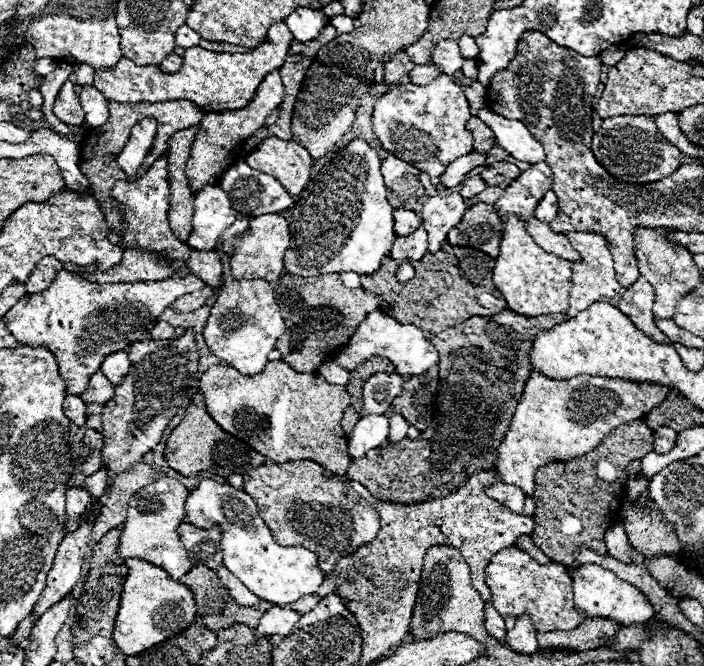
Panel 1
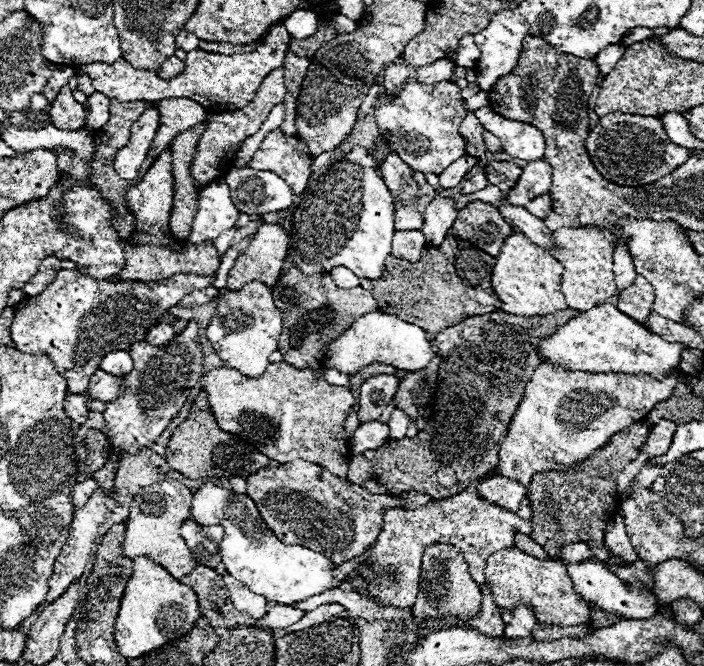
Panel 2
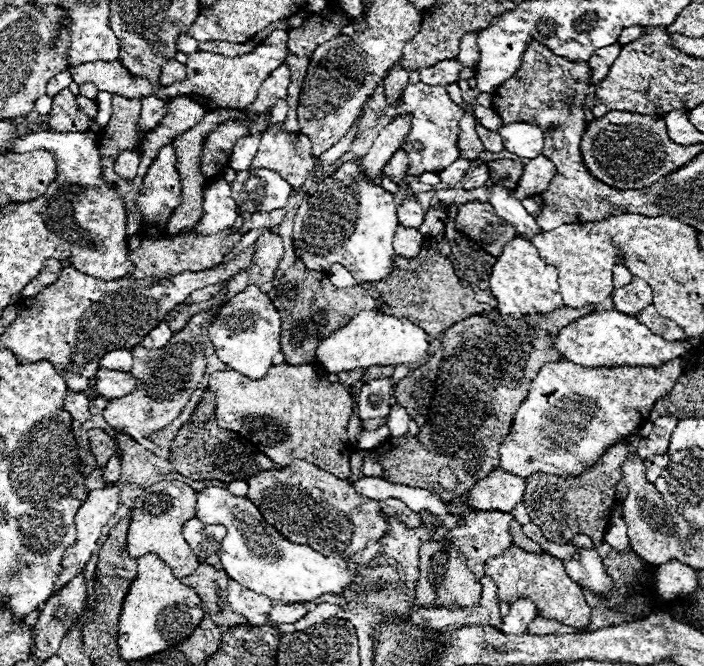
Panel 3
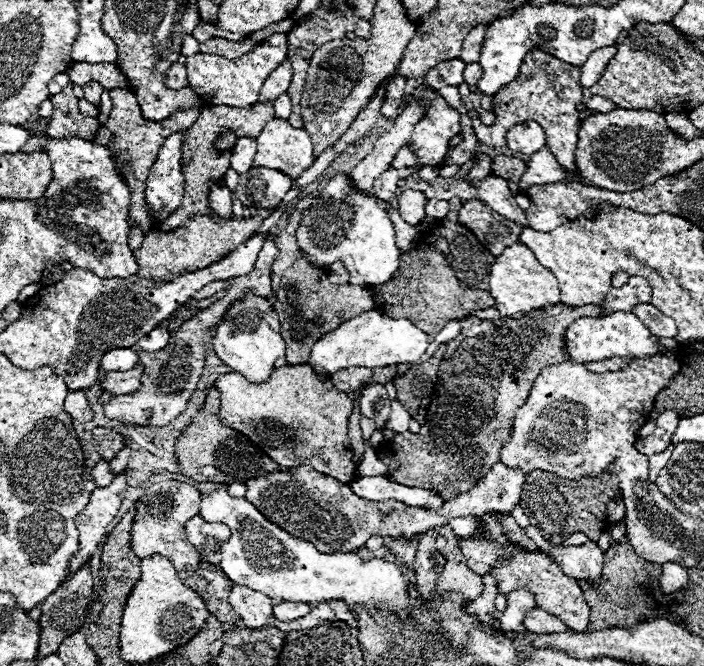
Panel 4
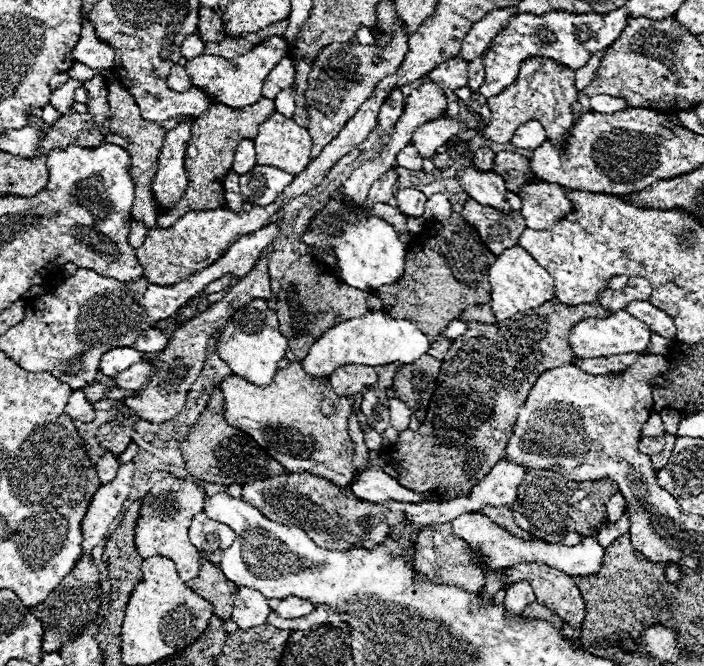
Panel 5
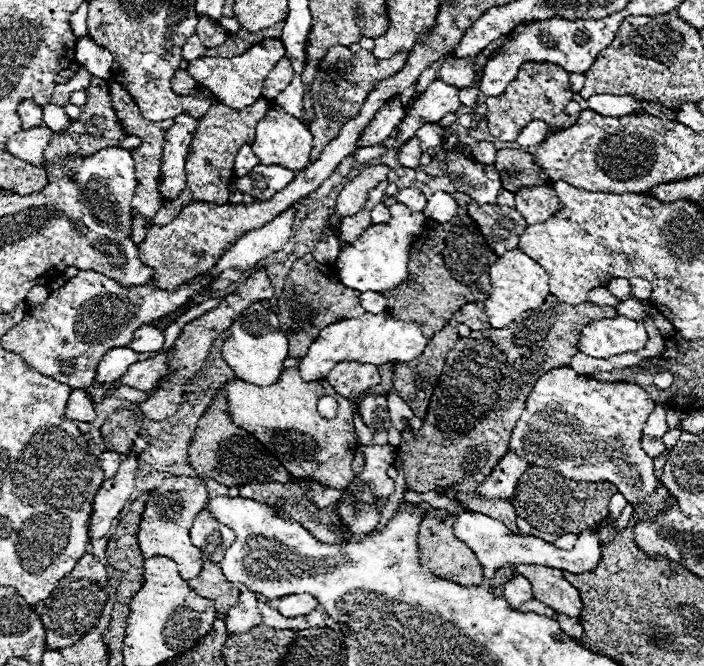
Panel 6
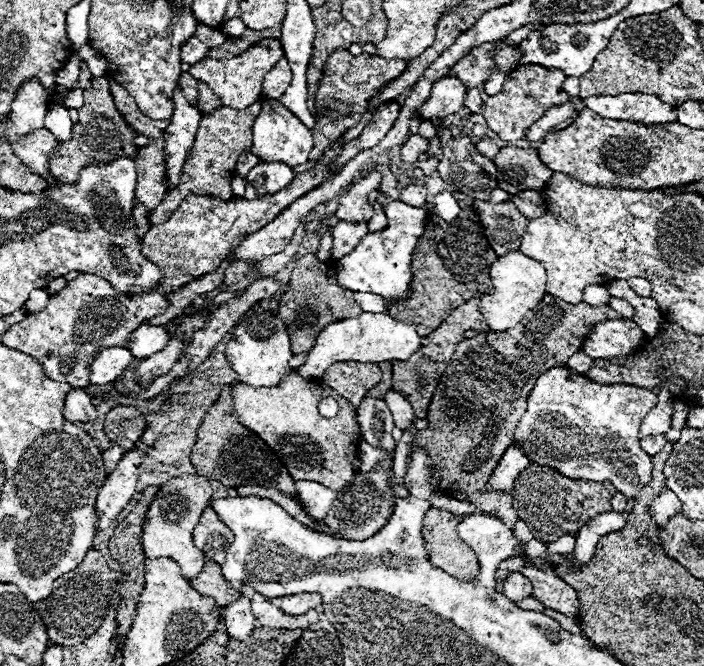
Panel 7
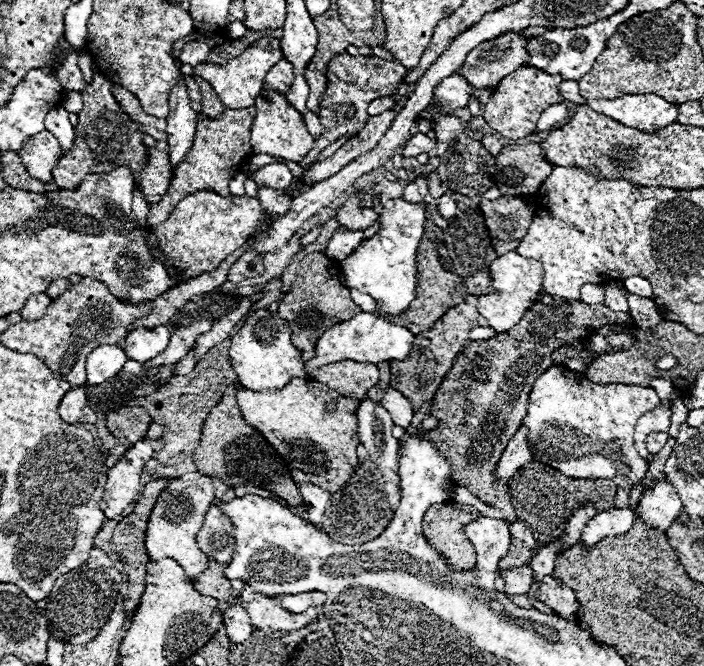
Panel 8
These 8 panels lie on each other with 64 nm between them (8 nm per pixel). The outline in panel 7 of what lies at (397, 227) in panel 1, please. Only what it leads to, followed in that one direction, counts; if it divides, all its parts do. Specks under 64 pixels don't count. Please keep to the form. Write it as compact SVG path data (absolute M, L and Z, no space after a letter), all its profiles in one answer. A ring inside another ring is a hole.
M410 184L402 190L400 194L400 202L422 208L426 204L426 188L422 184Z

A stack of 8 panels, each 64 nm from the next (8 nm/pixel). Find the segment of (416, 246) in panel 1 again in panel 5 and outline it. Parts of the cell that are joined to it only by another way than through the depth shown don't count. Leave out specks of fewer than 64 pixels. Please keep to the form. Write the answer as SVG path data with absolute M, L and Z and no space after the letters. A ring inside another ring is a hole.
M374 204L374 210L372 210L372 212L374 212L374 216L380 216L380 218L384 218L386 222L394 224L396 230L406 232L406 222L404 222L404 216L400 214L398 208L392 208L392 206L388 206L388 204Z

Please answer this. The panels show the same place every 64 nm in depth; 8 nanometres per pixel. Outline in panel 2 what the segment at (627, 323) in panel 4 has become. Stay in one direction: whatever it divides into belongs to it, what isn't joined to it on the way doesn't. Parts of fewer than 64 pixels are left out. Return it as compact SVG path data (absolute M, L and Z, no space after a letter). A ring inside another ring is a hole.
M600 304L586 312L580 312L566 326L560 326L552 336L542 342L544 362L558 364L570 370L582 372L644 372L654 378L664 376L668 370L680 364L680 350L684 344L664 342L660 336L646 330L642 324L622 314L614 304Z

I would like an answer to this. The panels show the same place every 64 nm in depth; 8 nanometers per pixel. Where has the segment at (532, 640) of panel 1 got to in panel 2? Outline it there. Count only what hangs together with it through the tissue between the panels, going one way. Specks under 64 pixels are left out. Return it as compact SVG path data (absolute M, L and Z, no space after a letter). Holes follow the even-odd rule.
M518 606L512 612L512 622L504 628L504 636L506 638L526 638L532 636L532 626L536 624L534 620L534 612L530 610L530 606Z

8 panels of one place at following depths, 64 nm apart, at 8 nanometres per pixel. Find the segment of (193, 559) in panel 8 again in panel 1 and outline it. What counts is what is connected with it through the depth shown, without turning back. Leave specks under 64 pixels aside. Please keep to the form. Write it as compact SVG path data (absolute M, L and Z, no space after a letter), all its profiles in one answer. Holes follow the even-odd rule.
M160 478L144 488L140 488L128 504L128 514L122 526L122 538L120 538L120 546L118 546L118 554L122 558L142 558L150 564L160 566L162 570L166 570L170 574L170 578L178 580L182 574L192 570L192 562L184 550L184 544L180 542L178 536L178 526L184 522L186 518L186 498L188 498L190 490L174 480L174 478Z

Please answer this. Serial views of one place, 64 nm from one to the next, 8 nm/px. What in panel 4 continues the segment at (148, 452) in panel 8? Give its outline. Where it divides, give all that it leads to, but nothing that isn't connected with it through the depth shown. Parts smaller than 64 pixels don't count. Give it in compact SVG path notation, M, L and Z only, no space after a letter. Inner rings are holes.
M126 470L116 474L110 486L96 488L90 496L88 506L78 514L76 526L80 530L80 548L70 560L70 572L76 572L84 562L90 560L94 550L100 546L102 536L106 536L106 526L118 514L118 508L126 496Z

